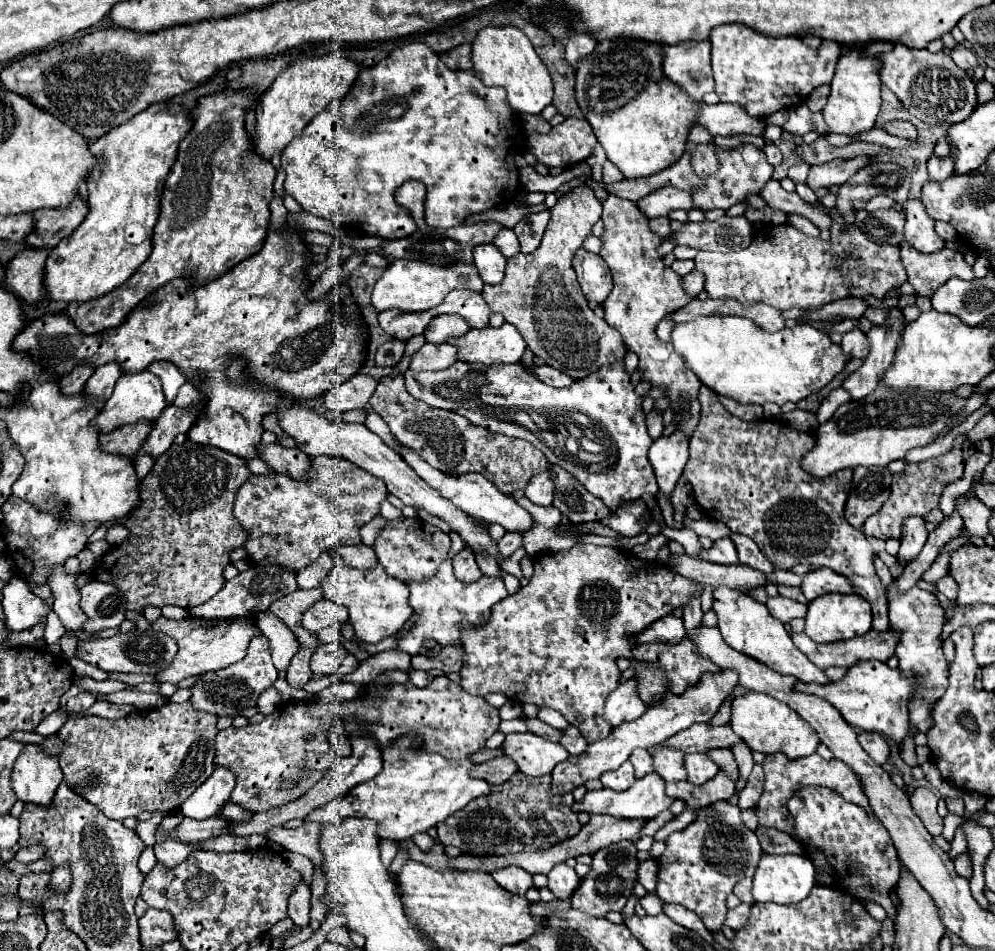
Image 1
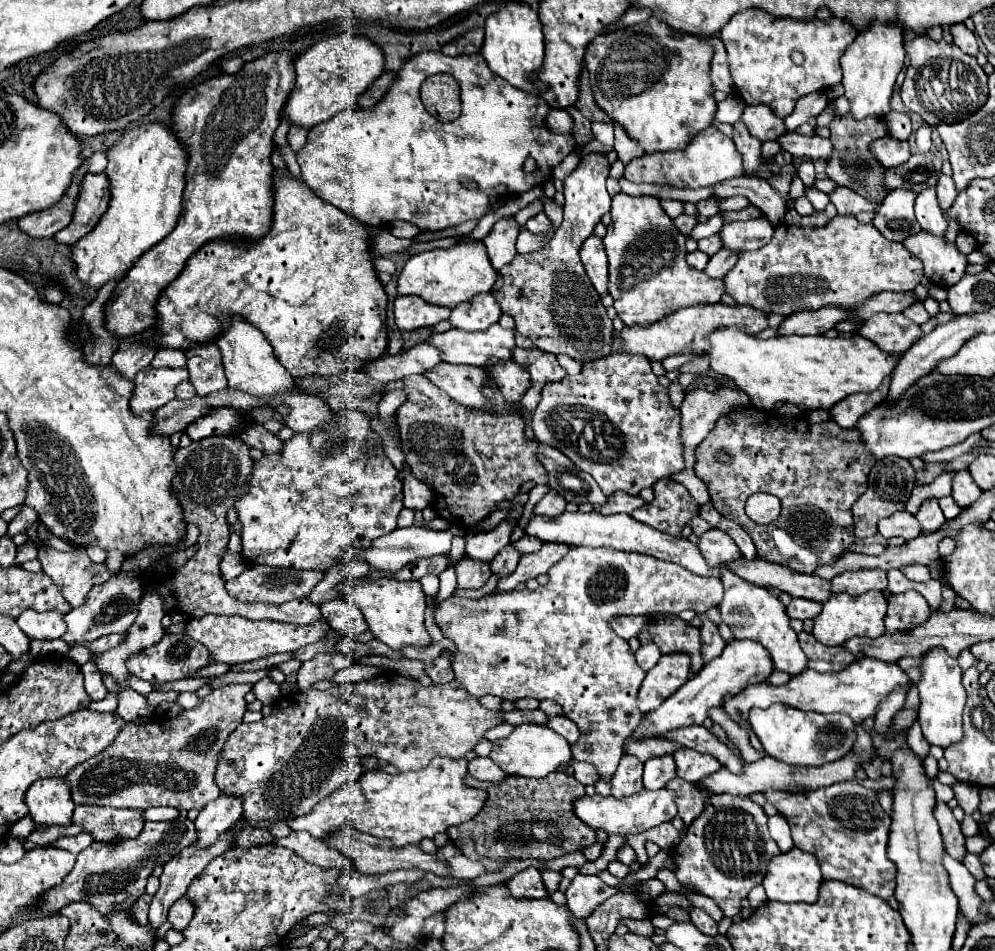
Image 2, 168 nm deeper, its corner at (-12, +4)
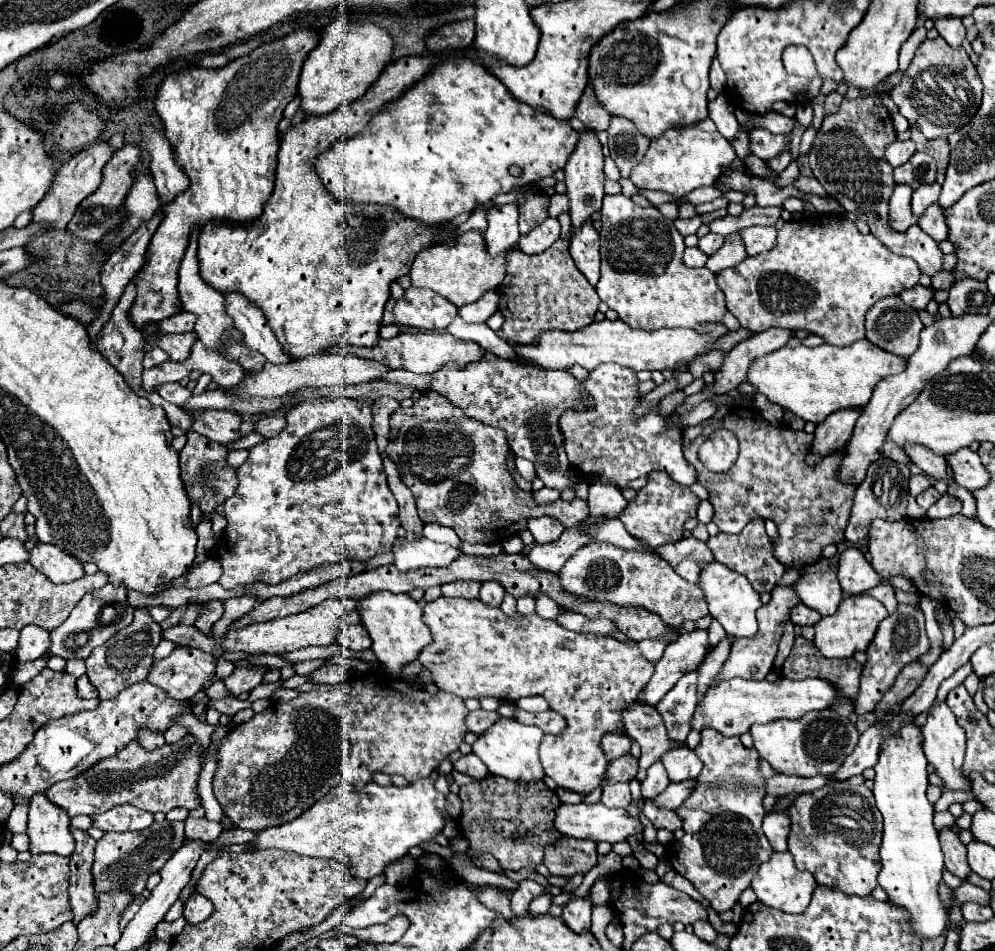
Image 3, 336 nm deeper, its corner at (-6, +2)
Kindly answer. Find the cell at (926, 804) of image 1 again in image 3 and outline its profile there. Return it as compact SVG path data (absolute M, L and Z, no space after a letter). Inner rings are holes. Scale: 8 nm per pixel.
M941 828L939 840L945 854L945 868L959 878L967 878L967 874L971 872L967 864L967 848L959 840L957 832L953 832L951 828Z

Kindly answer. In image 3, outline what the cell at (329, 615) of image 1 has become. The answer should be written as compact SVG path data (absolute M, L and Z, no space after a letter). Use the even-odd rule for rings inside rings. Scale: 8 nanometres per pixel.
M345 624L341 628L341 634L337 638L347 650L359 652L359 650L367 650L371 646L371 638L367 634L367 630L361 624Z

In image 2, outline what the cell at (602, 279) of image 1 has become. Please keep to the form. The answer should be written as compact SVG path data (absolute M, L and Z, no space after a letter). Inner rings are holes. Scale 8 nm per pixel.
M591 234L581 246L581 262L595 290L599 294L605 294L607 292L607 254L603 248L603 240L597 238L595 234Z

